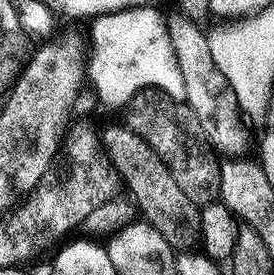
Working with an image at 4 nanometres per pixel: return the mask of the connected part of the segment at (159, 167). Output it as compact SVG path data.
M109 125L99 136L109 161L115 167L120 184L129 188L128 196L136 205L138 214L155 227L174 252L192 252L200 244L200 206L180 190L170 169L148 140L138 133L121 125Z

